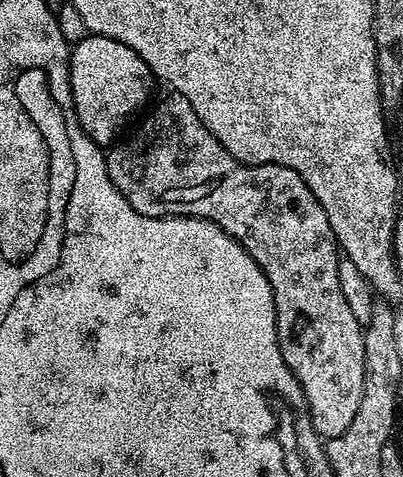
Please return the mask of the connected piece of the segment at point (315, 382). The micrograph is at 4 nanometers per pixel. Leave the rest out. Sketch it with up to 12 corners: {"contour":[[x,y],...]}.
{"contour":[[184,96],[106,156],[147,216],[217,224],[274,294],[325,441],[362,400],[364,328],[298,173],[236,160]]}

